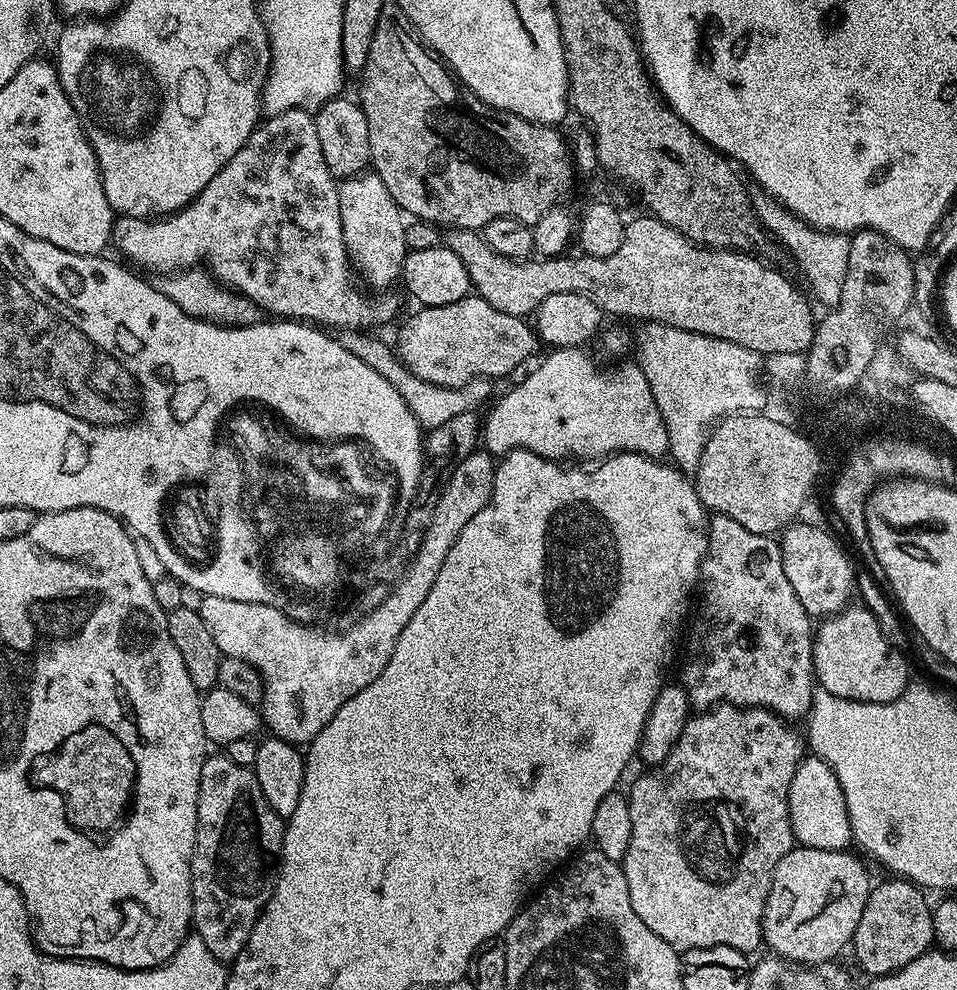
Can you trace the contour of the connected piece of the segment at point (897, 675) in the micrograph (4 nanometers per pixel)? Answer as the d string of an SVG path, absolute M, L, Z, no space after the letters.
M855 606L819 621L812 642L812 671L815 683L823 691L867 704L894 702L910 686L903 654L888 645L875 614L868 608Z

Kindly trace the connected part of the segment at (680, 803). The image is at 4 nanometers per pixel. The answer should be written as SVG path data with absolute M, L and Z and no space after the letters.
M717 704L707 710L701 711L699 714L693 715L687 726L682 730L682 734L678 738L678 742L674 746L674 750L670 750L670 754L661 764L655 765L645 776L640 776L632 784L632 792L627 793L627 799L630 810L630 821L633 829L630 833L629 848L625 852L622 861L624 877L626 878L626 886L630 890L630 906L634 906L634 914L638 914L638 918L642 918L642 922L646 922L646 926L650 926L650 930L654 930L654 934L658 934L658 938L662 938L662 942L666 942L670 947L675 948L677 952L683 954L694 950L695 948L713 948L714 946L730 946L734 950L745 954L752 954L756 947L761 947L764 938L764 911L766 910L766 902L768 895L772 889L772 875L776 873L776 867L780 859L785 856L794 847L794 839L791 828L790 806L788 805L788 795L790 794L791 779L794 778L796 767L800 761L806 756L806 744L800 736L795 732L793 725L784 717L776 715L769 708L742 708L739 704Z

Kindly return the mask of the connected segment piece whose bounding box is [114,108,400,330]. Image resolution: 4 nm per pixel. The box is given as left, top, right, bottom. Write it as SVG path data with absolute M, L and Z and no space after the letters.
M291 108L285 112L269 115L267 119L257 123L250 134L250 138L242 146L242 150L238 150L238 154L234 154L234 158L230 158L230 162L226 162L218 174L214 174L211 182L196 195L191 204L163 218L148 219L139 216L120 216L114 224L114 248L116 244L117 250L125 256L123 259L125 261L133 260L133 262L128 262L135 265L137 269L149 268L150 271L156 272L155 274L172 274L177 270L197 267L201 263L199 260L209 260L217 268L215 271L218 273L219 279L229 289L239 292L241 296L252 301L257 309L264 311L265 308L266 311L272 312L268 314L276 318L291 318L297 322L313 322L315 325L327 326L332 330L365 330L364 328L372 328L375 324L390 323L400 312L399 298L388 296L392 294L376 294L373 295L376 297L372 301L368 301L356 289L358 280L354 275L354 265L349 260L348 252L344 248L338 180L335 176L332 176L323 157L321 143L318 142L318 130L315 129L315 115L304 108Z

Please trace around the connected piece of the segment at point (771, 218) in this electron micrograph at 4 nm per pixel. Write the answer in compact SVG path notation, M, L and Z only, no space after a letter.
M767 194L752 196L752 208L756 211L756 218L769 233L772 232L792 251L794 259L800 263L800 268L812 286L811 295L828 306L835 306L842 298L842 282L846 278L846 262L850 258L850 239L838 232L821 232L818 228L806 223L785 208L779 200L773 200Z

